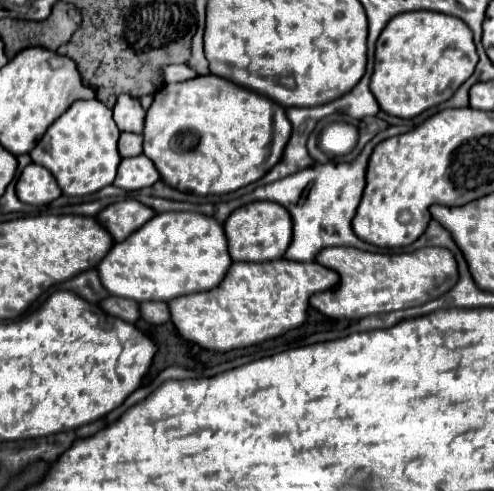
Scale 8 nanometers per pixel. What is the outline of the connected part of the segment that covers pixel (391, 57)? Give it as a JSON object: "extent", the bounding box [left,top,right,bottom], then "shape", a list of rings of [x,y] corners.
{"extent":[370,11,478,119],"shape":[[[410,11],[396,15],[376,41],[376,63],[370,91],[388,115],[410,119],[448,101],[474,73],[478,63],[472,31],[458,17],[436,11]]]}

